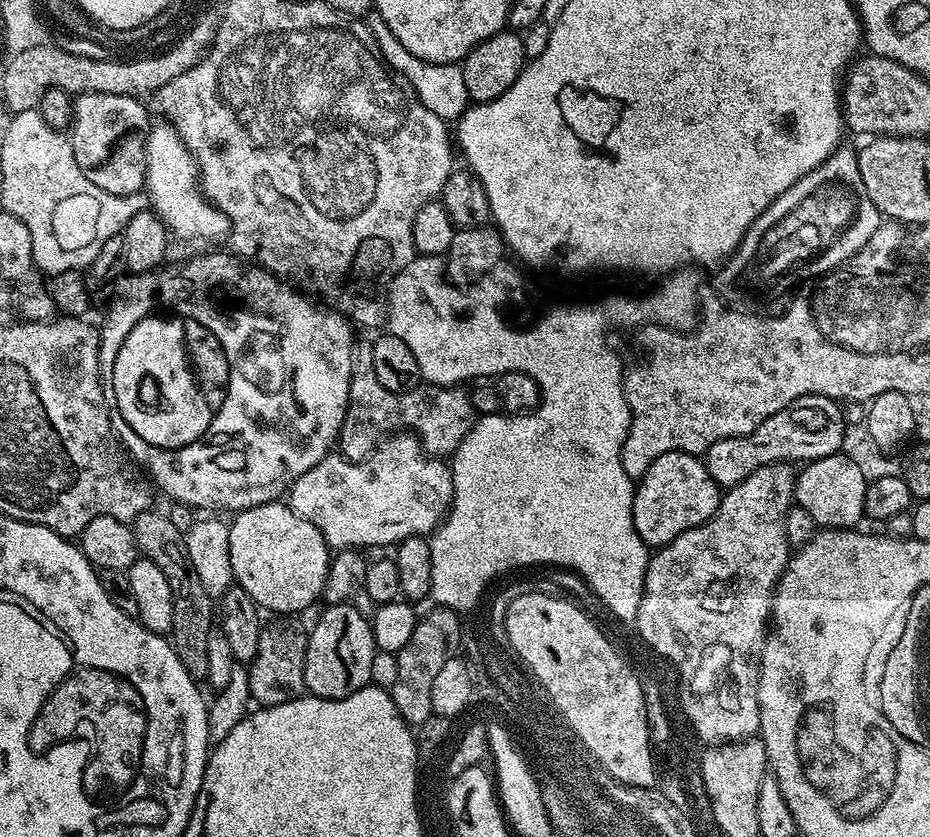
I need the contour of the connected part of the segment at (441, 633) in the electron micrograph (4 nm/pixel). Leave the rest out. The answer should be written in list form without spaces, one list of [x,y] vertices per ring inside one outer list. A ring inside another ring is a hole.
[[[433,607],[433,612],[428,612],[417,619],[414,634],[410,634],[410,642],[402,646],[402,650],[394,653],[396,660],[396,677],[390,683],[392,701],[402,714],[402,718],[409,726],[419,726],[426,722],[433,714],[430,694],[434,687],[434,678],[446,662],[461,651],[462,616],[451,608]]]

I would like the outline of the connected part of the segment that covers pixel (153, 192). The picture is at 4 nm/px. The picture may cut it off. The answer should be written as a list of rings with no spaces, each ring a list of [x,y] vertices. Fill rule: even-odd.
[[[168,122],[153,123],[148,129],[148,141],[146,142],[146,162],[148,163],[148,183],[146,195],[151,207],[157,216],[168,225],[168,231],[173,237],[180,240],[201,240],[208,244],[211,240],[223,241],[230,231],[230,225],[226,214],[222,214],[205,197],[200,186],[200,167],[196,165],[196,159],[190,154],[190,150],[182,142],[182,138],[176,133],[175,127]]]

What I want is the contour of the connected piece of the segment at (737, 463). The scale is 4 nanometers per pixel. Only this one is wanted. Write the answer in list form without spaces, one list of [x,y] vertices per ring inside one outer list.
[[[803,396],[790,406],[778,410],[762,426],[758,426],[750,434],[722,438],[714,442],[706,453],[708,473],[721,489],[727,490],[742,482],[754,470],[764,464],[781,462],[807,462],[837,455],[843,446],[846,417],[839,403],[828,396]]]

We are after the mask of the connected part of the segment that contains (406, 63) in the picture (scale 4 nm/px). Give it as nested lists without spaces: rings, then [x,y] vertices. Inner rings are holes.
[[[375,10],[368,13],[366,23],[378,46],[381,58],[395,72],[408,79],[410,86],[416,91],[416,97],[422,102],[422,106],[426,106],[426,110],[434,110],[434,114],[438,114],[438,118],[442,118],[446,122],[459,120],[461,114],[470,106],[463,67],[459,63],[435,64],[426,62],[422,58],[414,58],[414,54],[410,54],[410,50],[406,50],[406,46],[402,46],[402,42],[398,42],[398,38],[394,38],[390,26],[386,26],[380,13]]]

